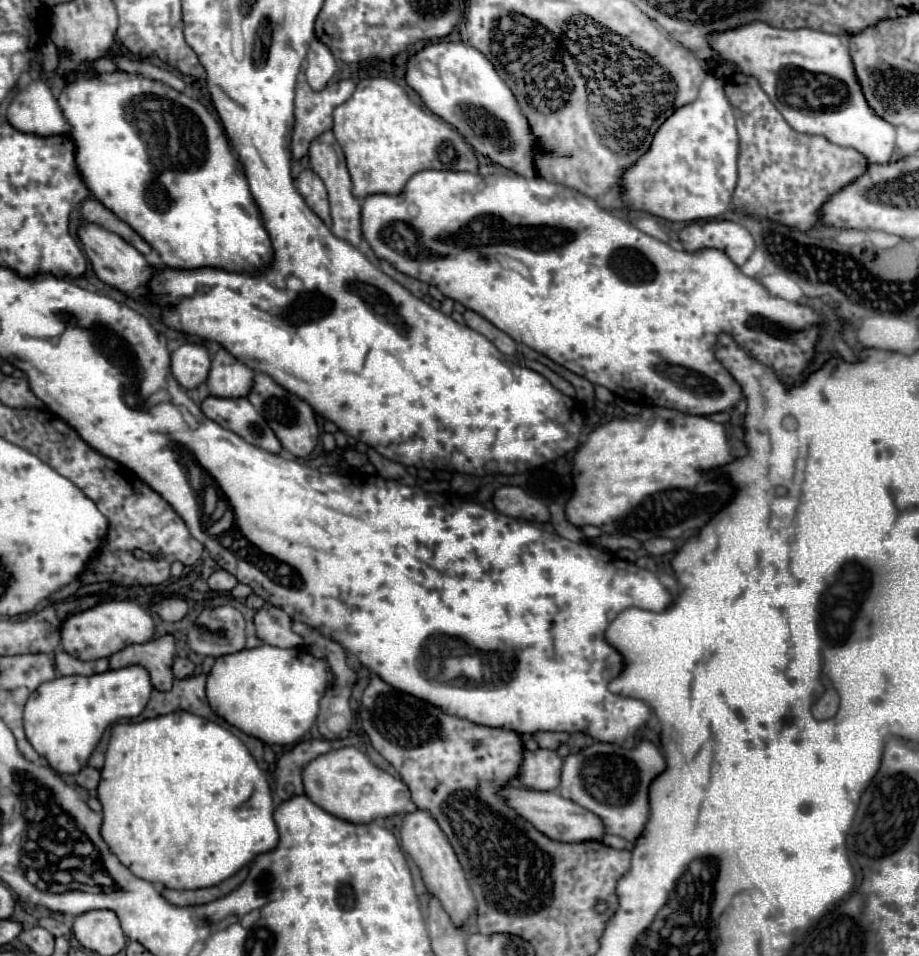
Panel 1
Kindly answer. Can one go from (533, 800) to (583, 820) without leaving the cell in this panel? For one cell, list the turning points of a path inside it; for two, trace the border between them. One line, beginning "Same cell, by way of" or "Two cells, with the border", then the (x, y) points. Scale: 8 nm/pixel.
Same cell, by way of (562, 814), (578, 821)

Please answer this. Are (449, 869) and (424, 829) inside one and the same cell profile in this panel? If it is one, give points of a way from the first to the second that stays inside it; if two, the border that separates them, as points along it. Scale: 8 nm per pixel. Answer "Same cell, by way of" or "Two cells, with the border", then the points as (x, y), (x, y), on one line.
Same cell, by way of (448, 868)

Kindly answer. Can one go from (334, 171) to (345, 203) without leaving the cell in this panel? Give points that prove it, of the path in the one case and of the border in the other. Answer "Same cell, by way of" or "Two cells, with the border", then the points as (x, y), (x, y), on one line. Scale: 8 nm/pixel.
Same cell, by way of (340, 185)

